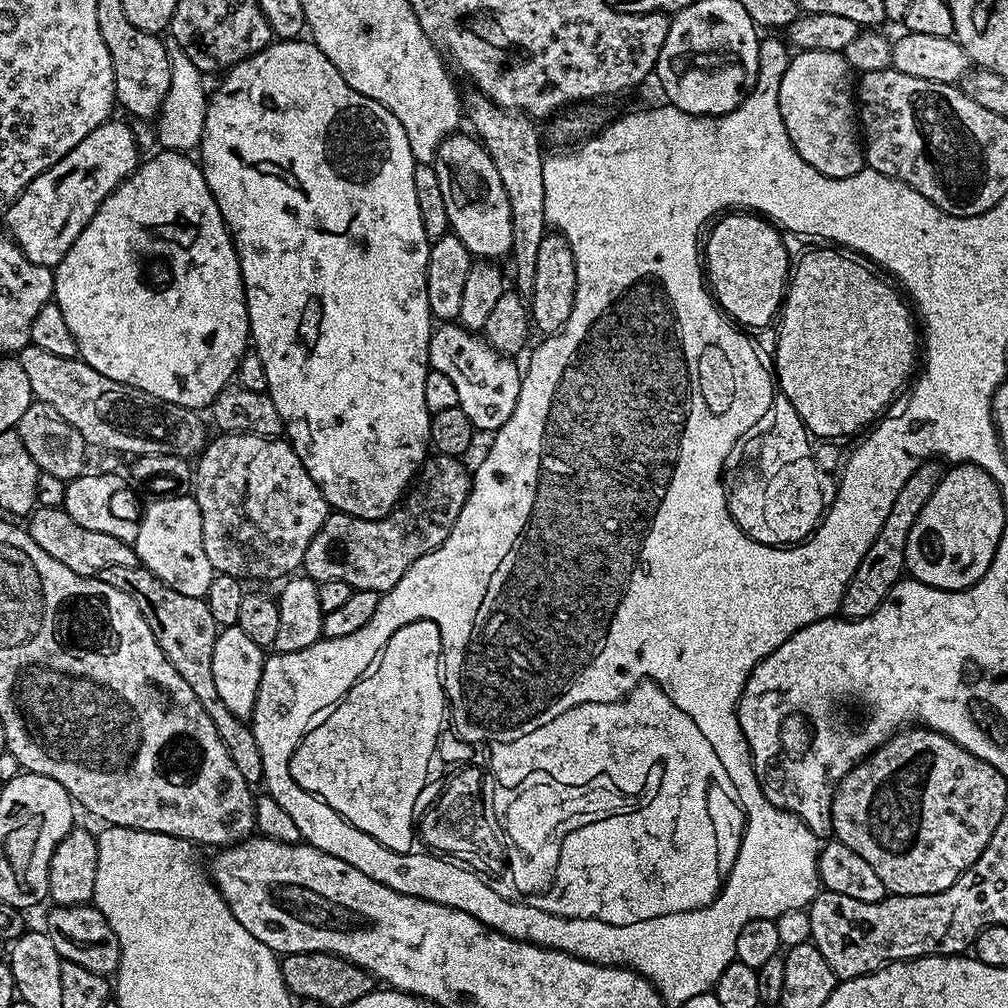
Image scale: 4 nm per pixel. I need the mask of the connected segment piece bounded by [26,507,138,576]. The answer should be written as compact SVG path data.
M41 508L27 517L26 530L50 558L58 558L62 566L70 566L83 576L96 576L106 566L134 566L138 563L136 549L133 545L122 542L122 538L113 538L111 534L101 534L98 530L86 530L86 526L78 526L70 514L66 514L63 508Z

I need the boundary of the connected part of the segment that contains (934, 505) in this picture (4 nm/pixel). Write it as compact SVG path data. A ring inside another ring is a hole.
M976 464L949 467L938 482L934 494L930 494L930 502L922 506L922 514L918 514L914 526L908 532L904 559L907 575L947 592L960 592L971 584L977 584L992 564L994 554L1000 549L1000 539L1006 531L1004 512L1006 505L1002 502L998 486L994 478L986 474L986 470Z

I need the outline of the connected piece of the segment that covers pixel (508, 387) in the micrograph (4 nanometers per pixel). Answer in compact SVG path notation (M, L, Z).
M458 322L441 323L433 331L428 343L428 362L431 371L446 374L446 378L454 382L454 387L458 390L459 407L466 414L466 418L470 418L473 429L480 431L481 428L482 431L488 432L487 434L495 434L504 425L506 418L514 414L514 406L518 402L521 369L519 367L516 369L515 359L505 358L495 352L483 335L468 331Z

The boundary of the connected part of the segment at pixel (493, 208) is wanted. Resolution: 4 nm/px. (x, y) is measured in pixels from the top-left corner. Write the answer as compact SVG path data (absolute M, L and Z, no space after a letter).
M475 135L447 136L438 146L434 167L438 186L442 186L442 199L446 201L446 218L451 235L458 237L473 258L496 262L512 251L514 226L510 226L510 198L502 187L498 170Z

